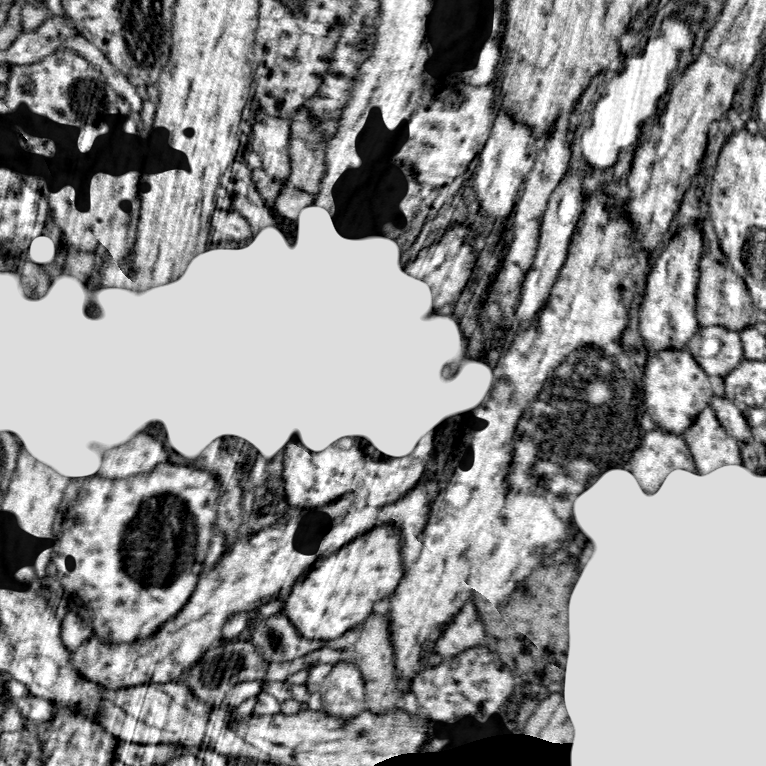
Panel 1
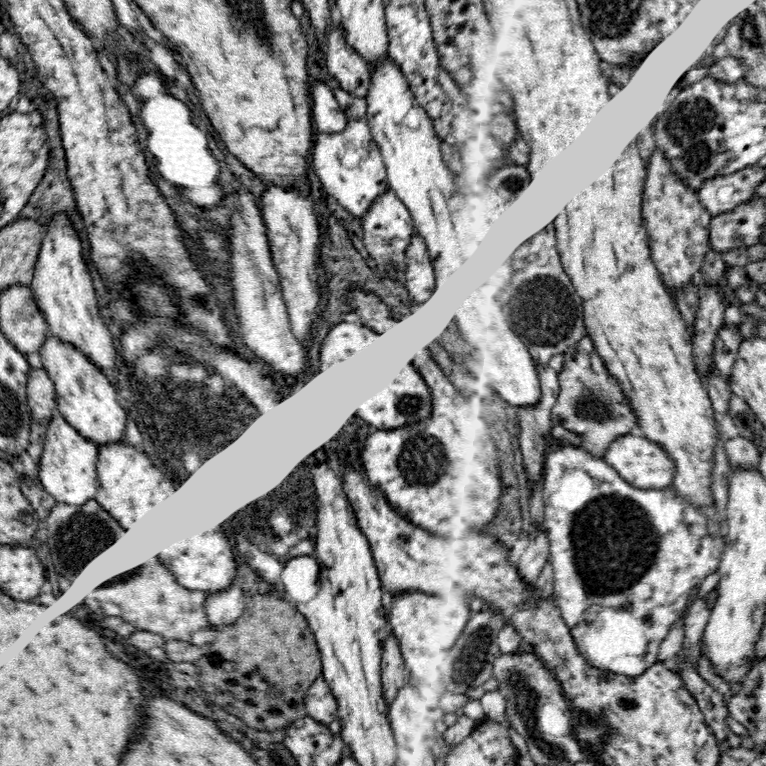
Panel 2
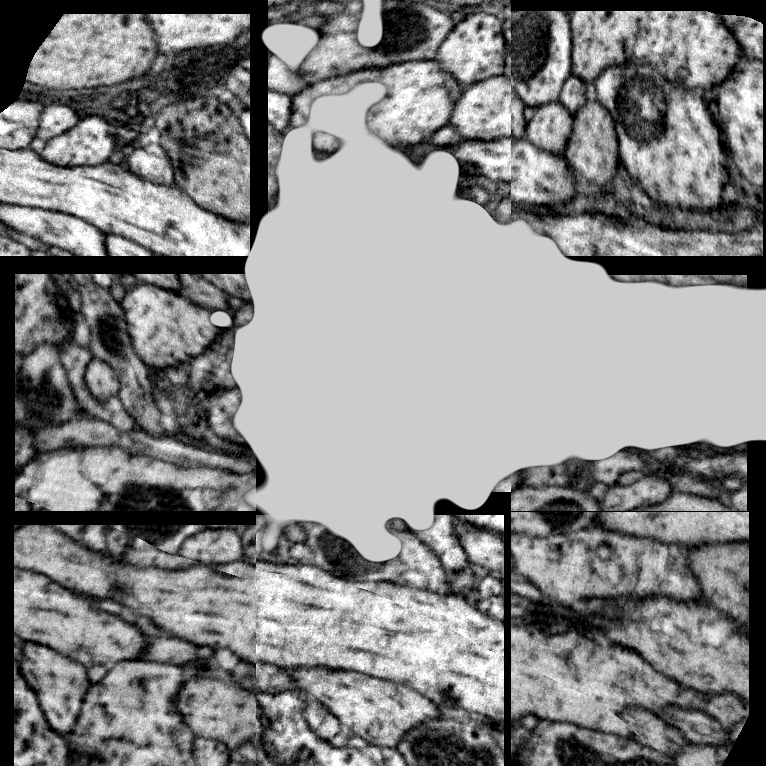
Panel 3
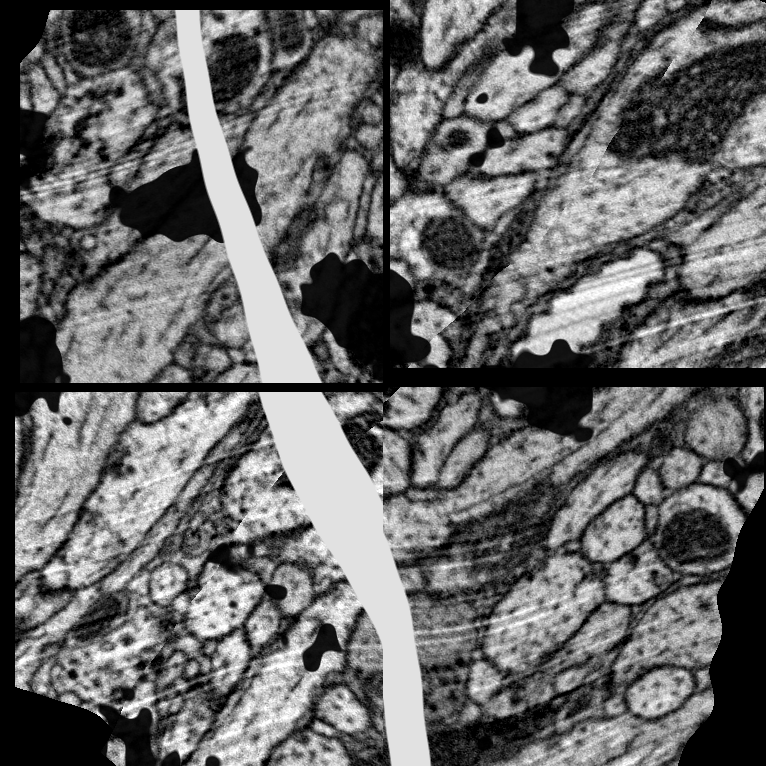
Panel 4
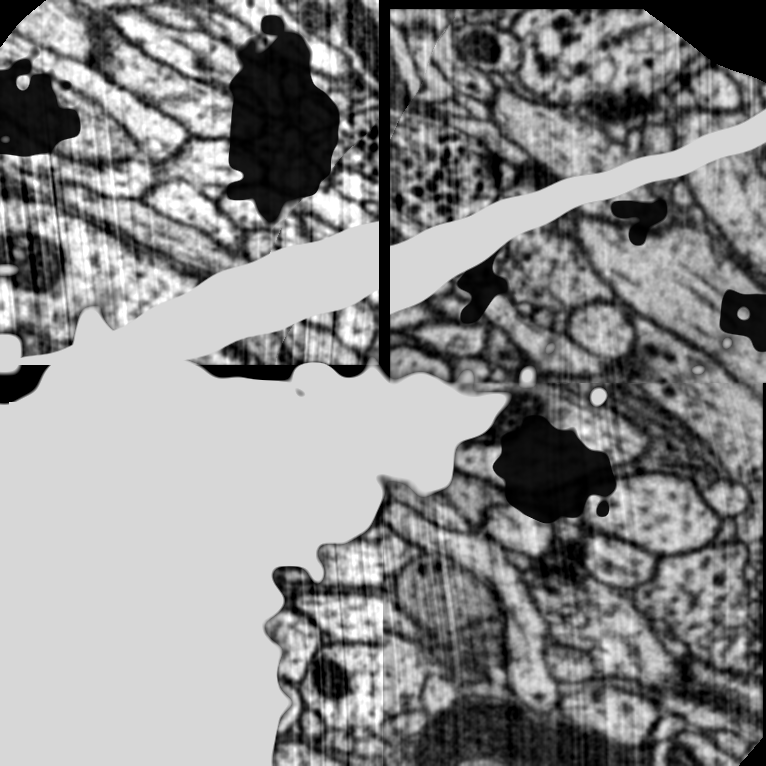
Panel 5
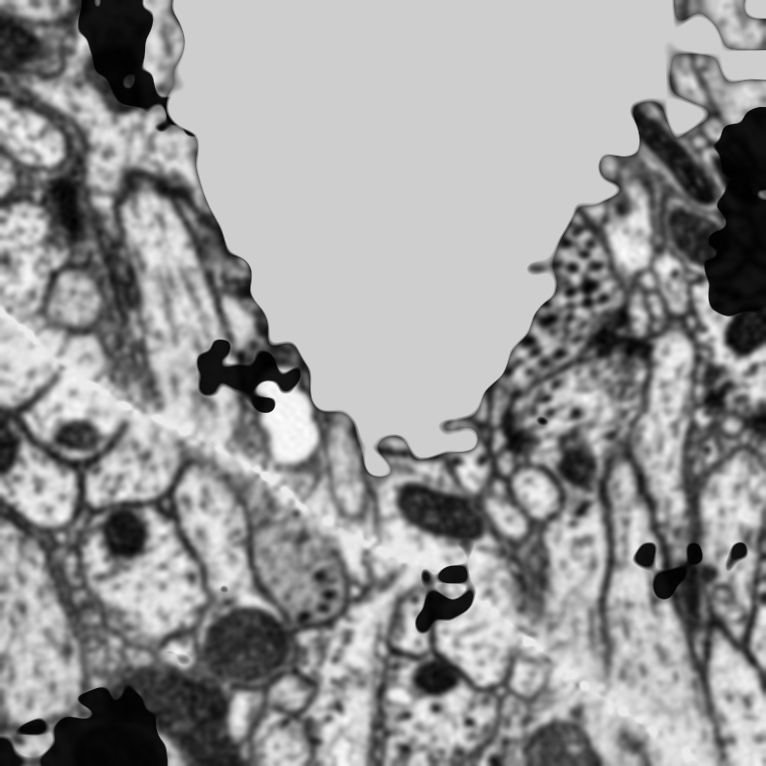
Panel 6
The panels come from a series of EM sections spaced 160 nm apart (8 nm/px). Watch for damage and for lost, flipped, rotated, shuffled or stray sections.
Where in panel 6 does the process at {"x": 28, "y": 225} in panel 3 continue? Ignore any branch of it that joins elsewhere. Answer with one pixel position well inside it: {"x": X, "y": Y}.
{"x": 411, "y": 636}

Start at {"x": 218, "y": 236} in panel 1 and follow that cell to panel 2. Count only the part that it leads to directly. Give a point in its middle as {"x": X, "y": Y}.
{"x": 507, "y": 188}

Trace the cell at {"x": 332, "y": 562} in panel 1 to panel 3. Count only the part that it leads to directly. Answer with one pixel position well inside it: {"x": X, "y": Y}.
{"x": 160, "y": 327}

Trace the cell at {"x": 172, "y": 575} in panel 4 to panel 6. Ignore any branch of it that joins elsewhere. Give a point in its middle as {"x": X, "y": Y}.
{"x": 527, "y": 680}

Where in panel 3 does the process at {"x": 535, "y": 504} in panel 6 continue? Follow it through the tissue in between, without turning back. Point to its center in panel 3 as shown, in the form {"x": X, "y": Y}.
{"x": 209, "y": 547}

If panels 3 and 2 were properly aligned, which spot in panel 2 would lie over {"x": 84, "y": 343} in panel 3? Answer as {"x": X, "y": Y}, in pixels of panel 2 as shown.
{"x": 492, "y": 683}

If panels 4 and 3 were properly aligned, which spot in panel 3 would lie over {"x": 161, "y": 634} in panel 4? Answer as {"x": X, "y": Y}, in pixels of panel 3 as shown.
{"x": 62, "y": 319}

